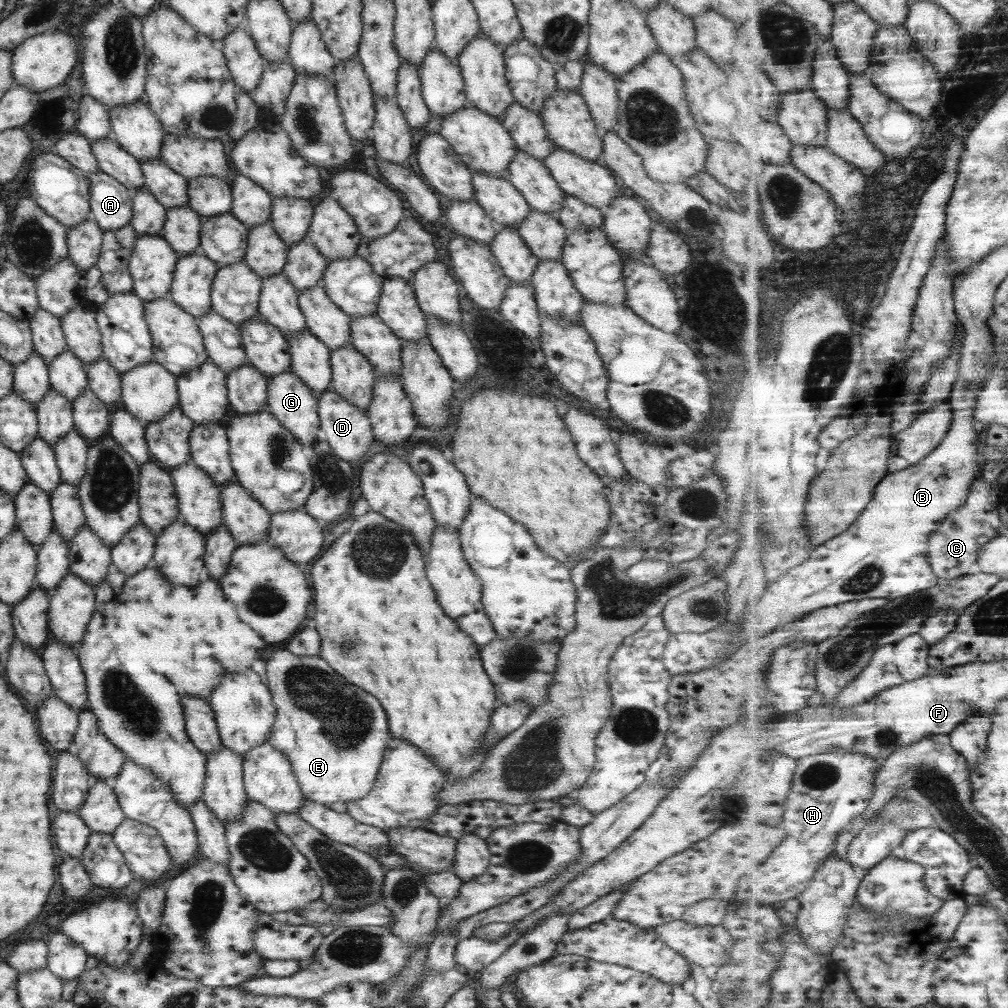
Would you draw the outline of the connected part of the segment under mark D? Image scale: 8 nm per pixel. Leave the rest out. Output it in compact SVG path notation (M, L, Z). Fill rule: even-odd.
M326 388L325 392L319 394L317 401L318 428L324 441L329 444L331 453L345 462L359 462L367 448L371 446L374 438L372 430L364 410L346 402L332 388Z

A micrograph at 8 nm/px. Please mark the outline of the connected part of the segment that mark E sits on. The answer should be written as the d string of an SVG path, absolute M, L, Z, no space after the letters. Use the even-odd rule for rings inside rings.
M286 649L277 650L265 661L264 667L267 690L275 707L273 727L266 741L289 761L301 795L323 806L365 797L373 787L389 737L385 712L379 702L361 688L347 684L317 655L296 656Z

